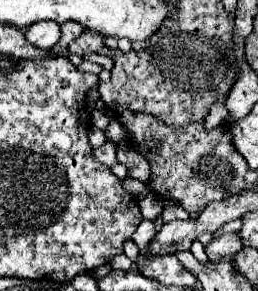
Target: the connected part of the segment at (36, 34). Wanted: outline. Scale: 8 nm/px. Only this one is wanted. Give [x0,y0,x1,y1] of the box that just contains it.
[25,21,61,49]

